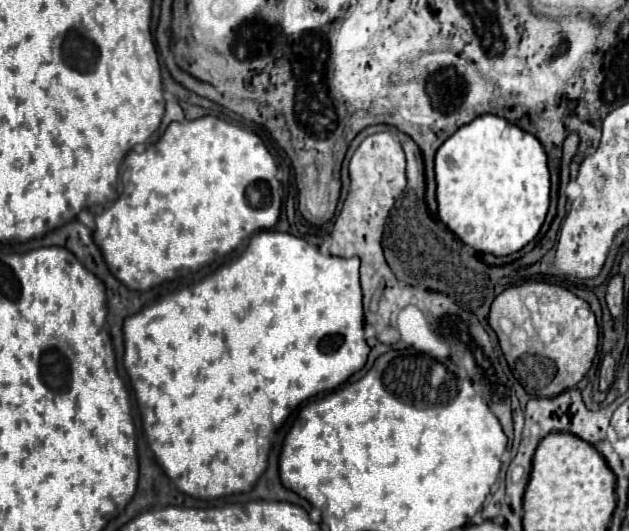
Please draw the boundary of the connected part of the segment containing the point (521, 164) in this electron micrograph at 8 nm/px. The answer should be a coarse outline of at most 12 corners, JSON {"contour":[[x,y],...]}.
{"contour":[[494,114],[438,148],[440,220],[508,256],[550,206],[544,146]]}

